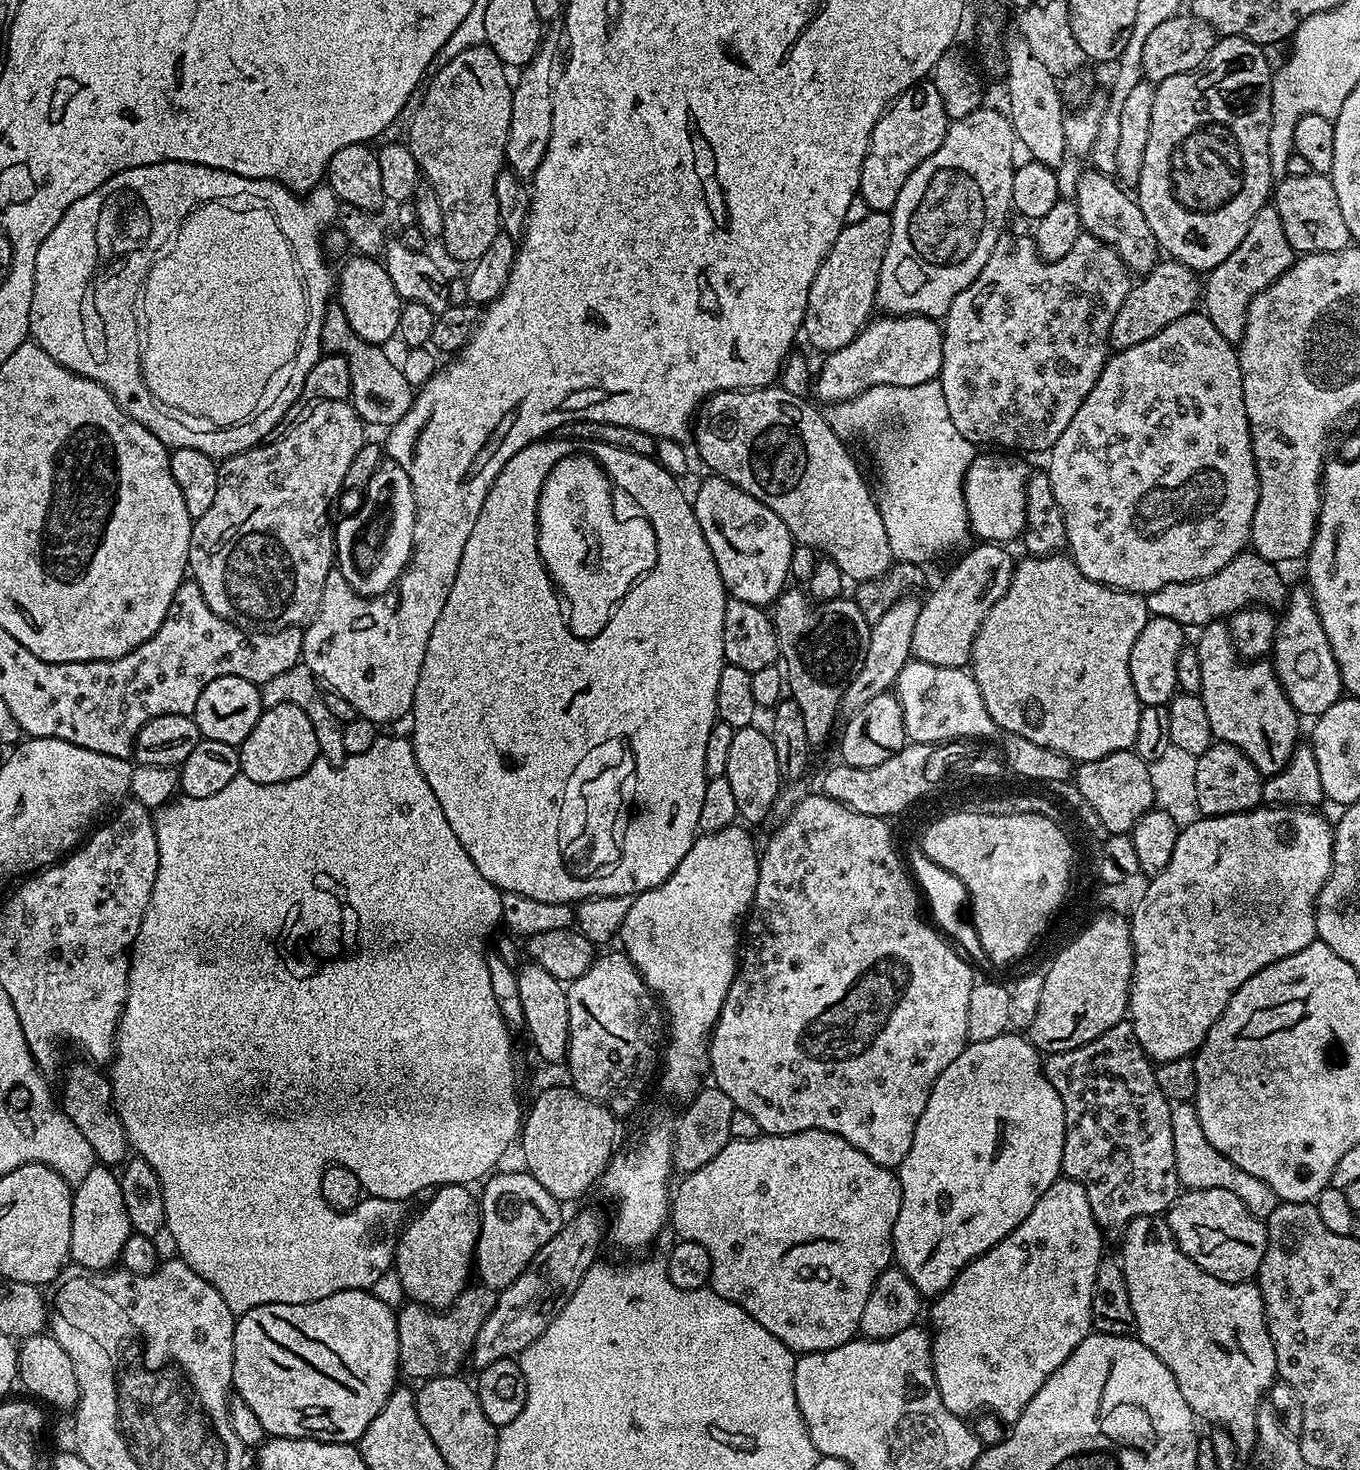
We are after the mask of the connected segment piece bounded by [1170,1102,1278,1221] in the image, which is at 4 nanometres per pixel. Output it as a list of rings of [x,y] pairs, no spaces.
[[[1176,1102],[1172,1104],[1170,1114],[1170,1130],[1174,1130],[1174,1166],[1180,1179],[1181,1189],[1187,1190],[1230,1190],[1230,1194],[1237,1196],[1258,1219],[1267,1221],[1270,1214],[1274,1214],[1277,1206],[1276,1195],[1262,1178],[1254,1178],[1254,1174],[1246,1174],[1230,1158],[1226,1158],[1214,1146],[1210,1146],[1210,1138],[1202,1130],[1202,1122],[1198,1122],[1195,1103]]]

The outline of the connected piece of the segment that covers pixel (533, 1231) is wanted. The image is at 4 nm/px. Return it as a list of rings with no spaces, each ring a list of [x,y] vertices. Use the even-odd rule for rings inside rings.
[[[526,1170],[519,1171],[497,1171],[489,1175],[483,1185],[484,1193],[481,1191],[478,1196],[480,1233],[476,1243],[474,1272],[480,1275],[479,1283],[485,1288],[499,1290],[510,1286],[510,1282],[514,1282],[514,1278],[530,1266],[534,1254],[538,1254],[550,1238],[560,1233],[566,1220],[566,1216],[560,1213],[561,1201],[556,1200],[554,1194],[538,1182],[538,1178]]]

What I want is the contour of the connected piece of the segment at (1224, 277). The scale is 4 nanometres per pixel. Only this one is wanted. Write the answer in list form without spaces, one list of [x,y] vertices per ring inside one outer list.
[[[1274,206],[1258,210],[1250,222],[1250,230],[1246,230],[1246,238],[1238,242],[1234,254],[1230,254],[1226,262],[1218,262],[1218,266],[1214,266],[1203,281],[1202,312],[1210,322],[1214,322],[1214,330],[1218,330],[1222,338],[1239,342],[1246,330],[1250,302],[1283,272],[1288,271],[1297,256],[1298,253],[1286,238],[1286,230],[1282,230],[1282,218],[1278,218],[1278,210]]]

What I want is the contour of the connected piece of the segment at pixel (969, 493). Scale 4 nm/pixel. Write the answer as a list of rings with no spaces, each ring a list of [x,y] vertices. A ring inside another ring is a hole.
[[[979,453],[967,468],[964,501],[974,536],[986,542],[1009,542],[1014,537],[1017,539],[1025,529],[1025,486],[1030,470],[1010,457],[1013,455],[993,453]]]

